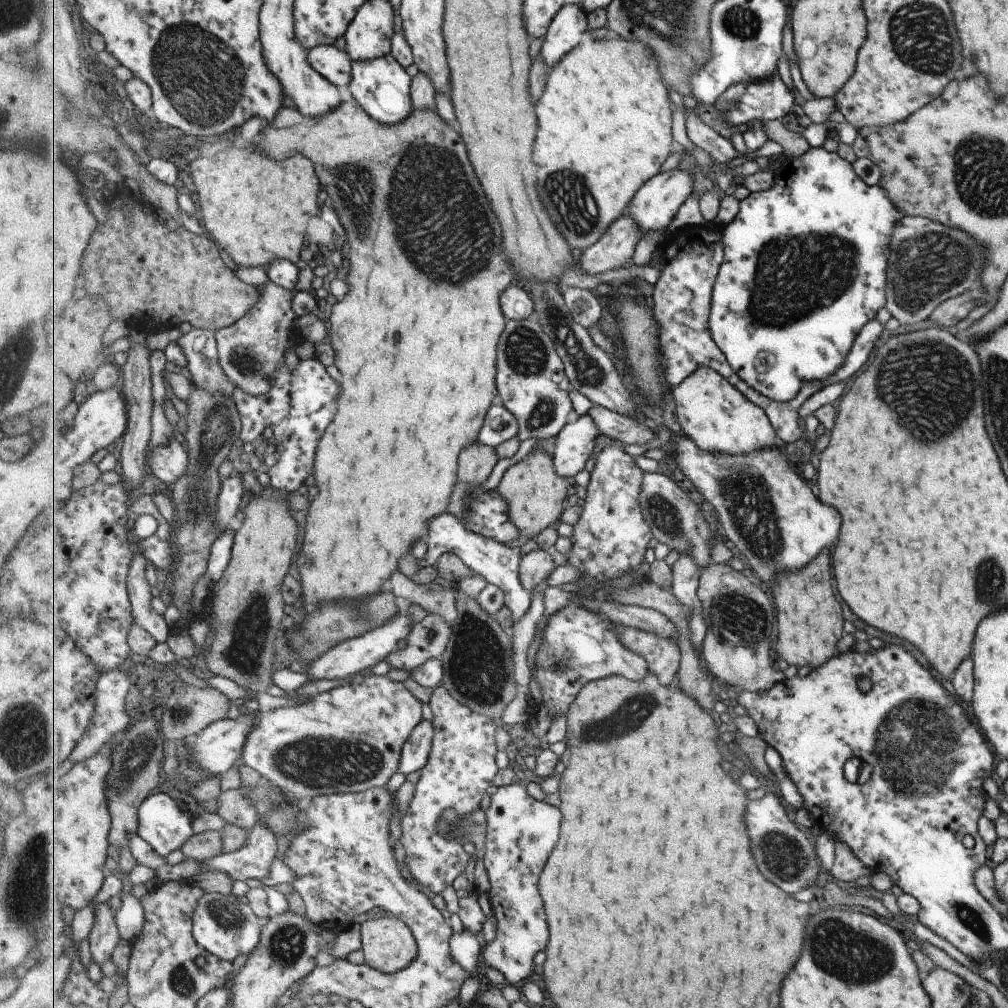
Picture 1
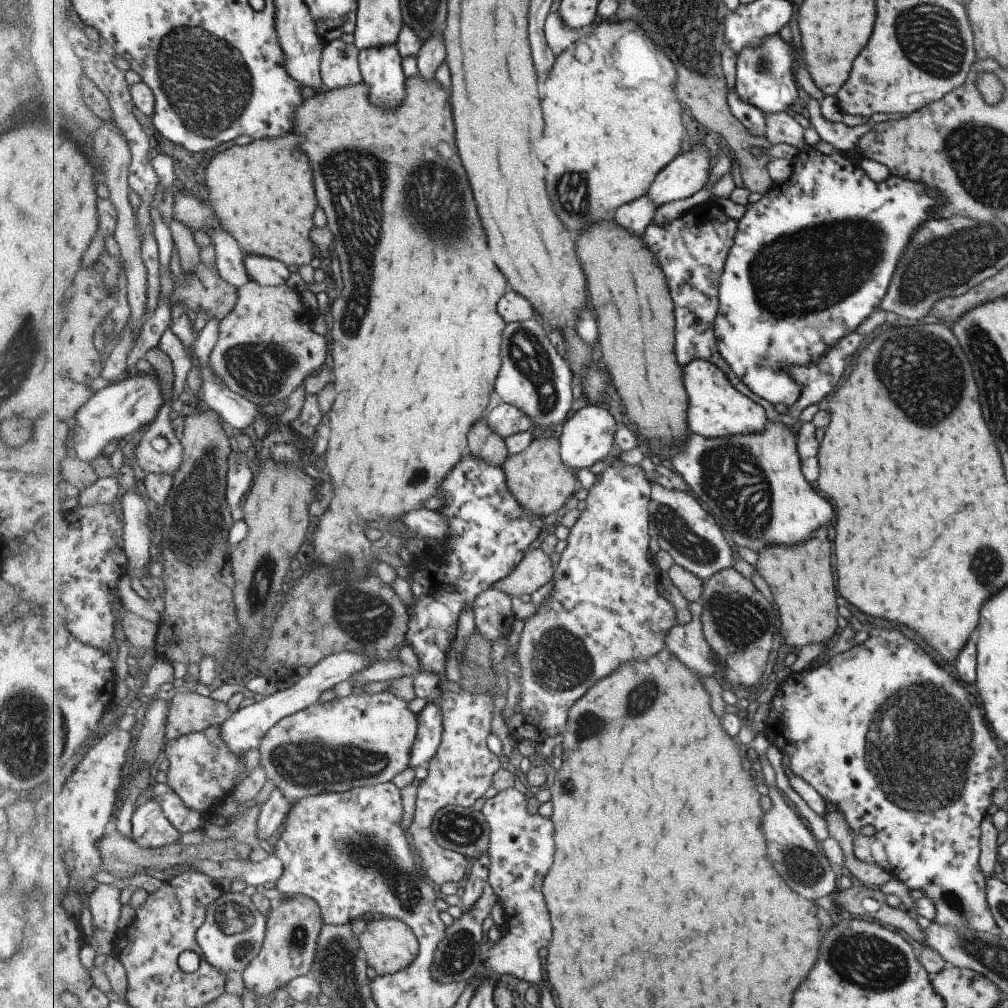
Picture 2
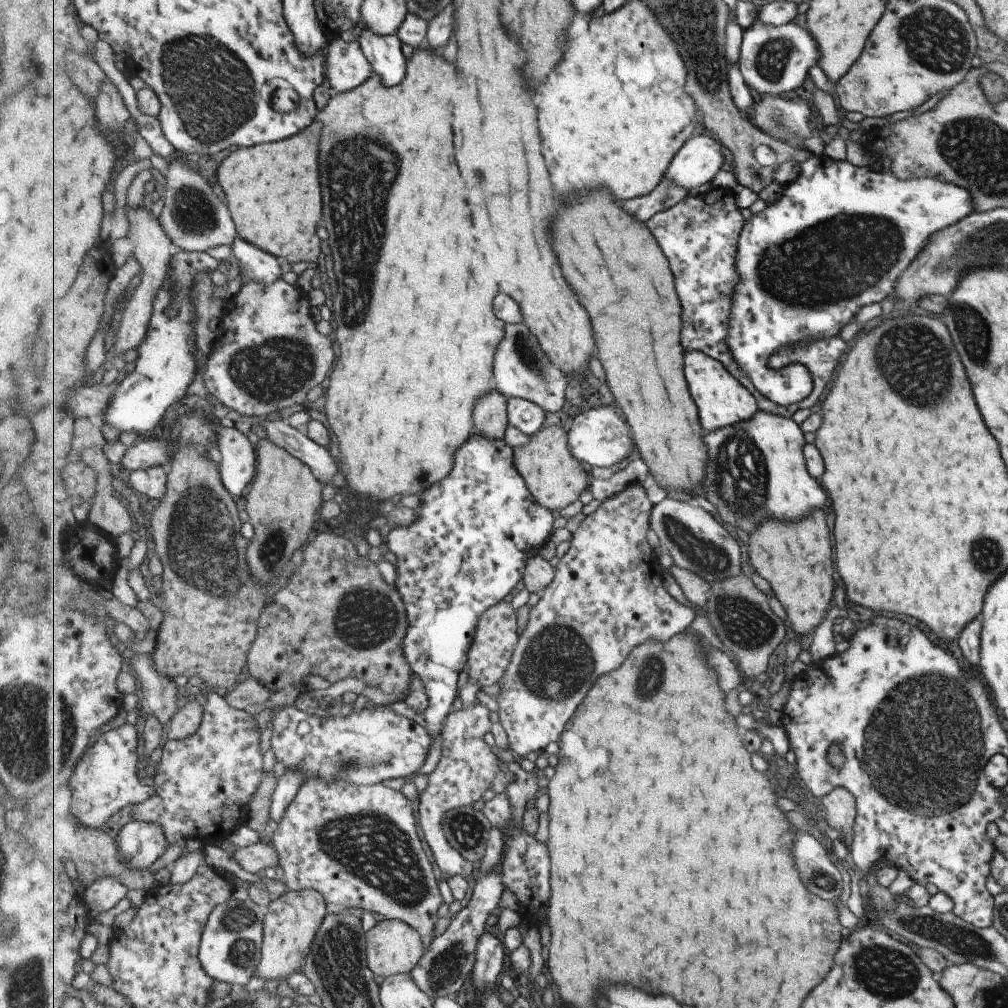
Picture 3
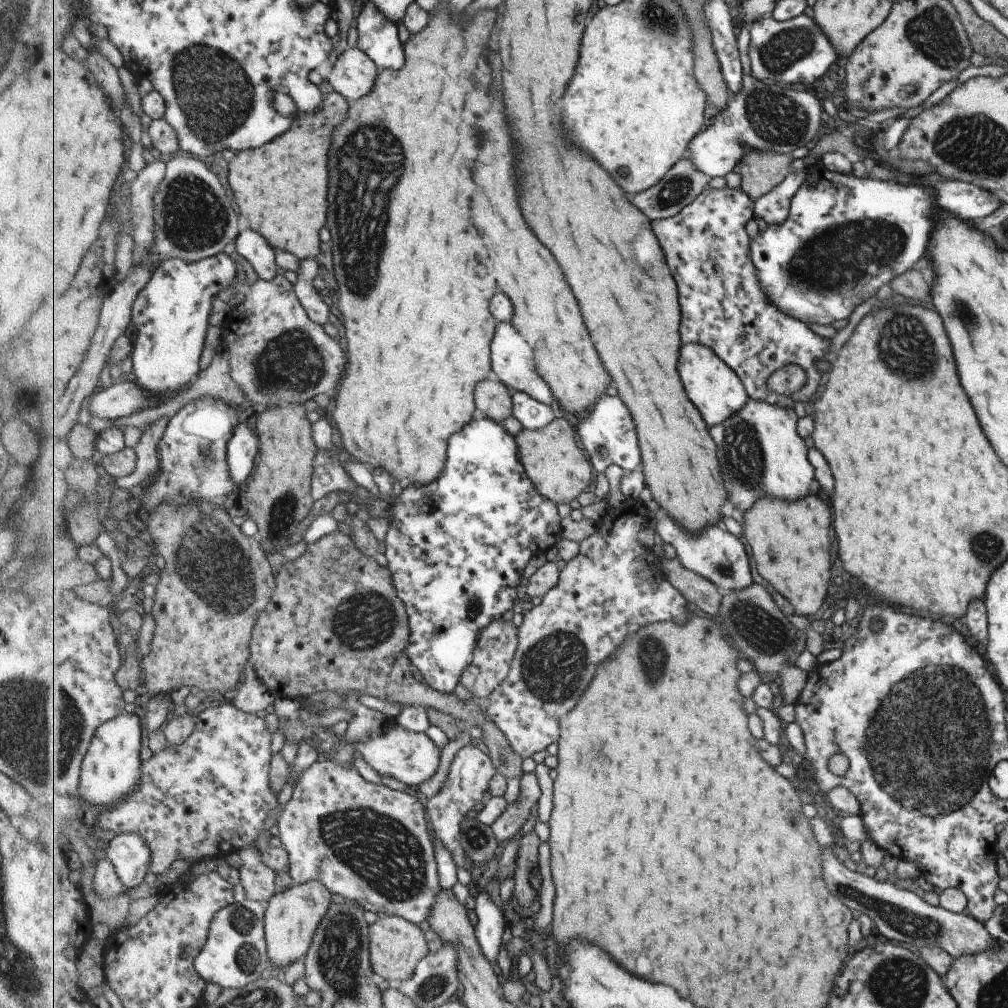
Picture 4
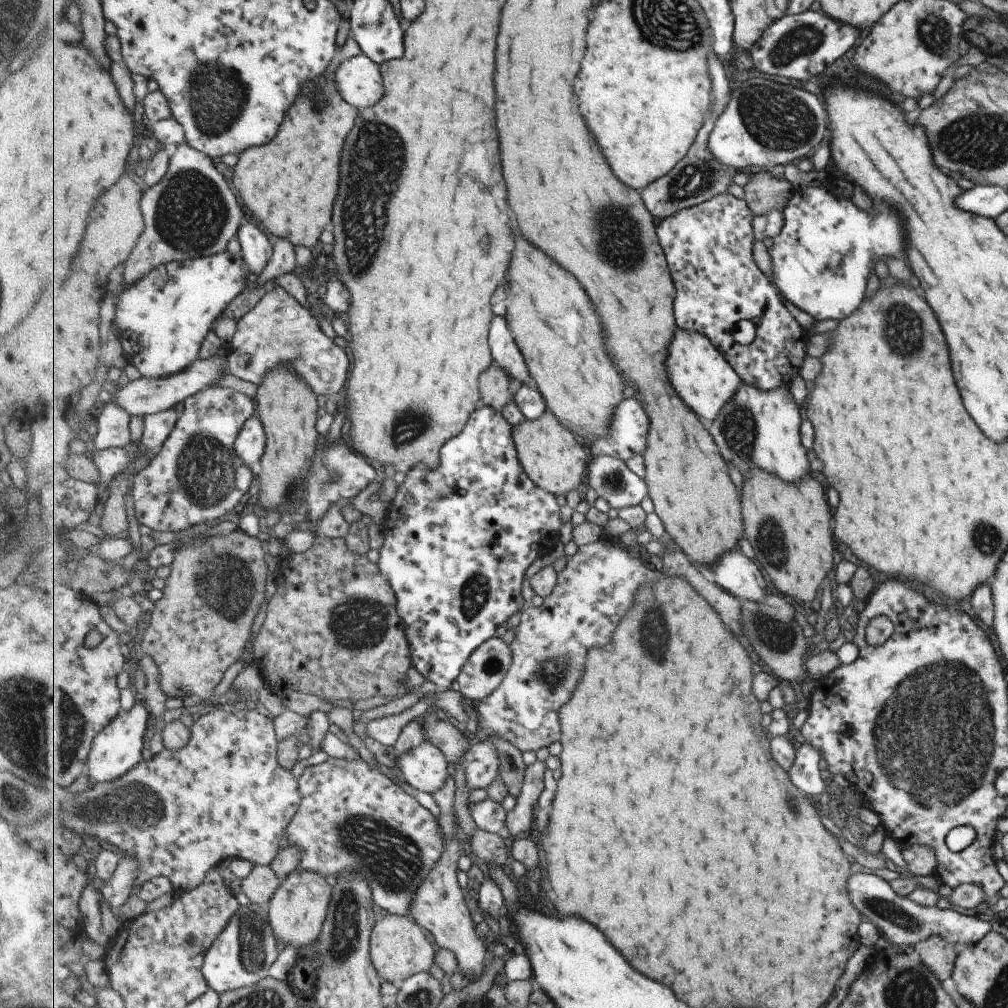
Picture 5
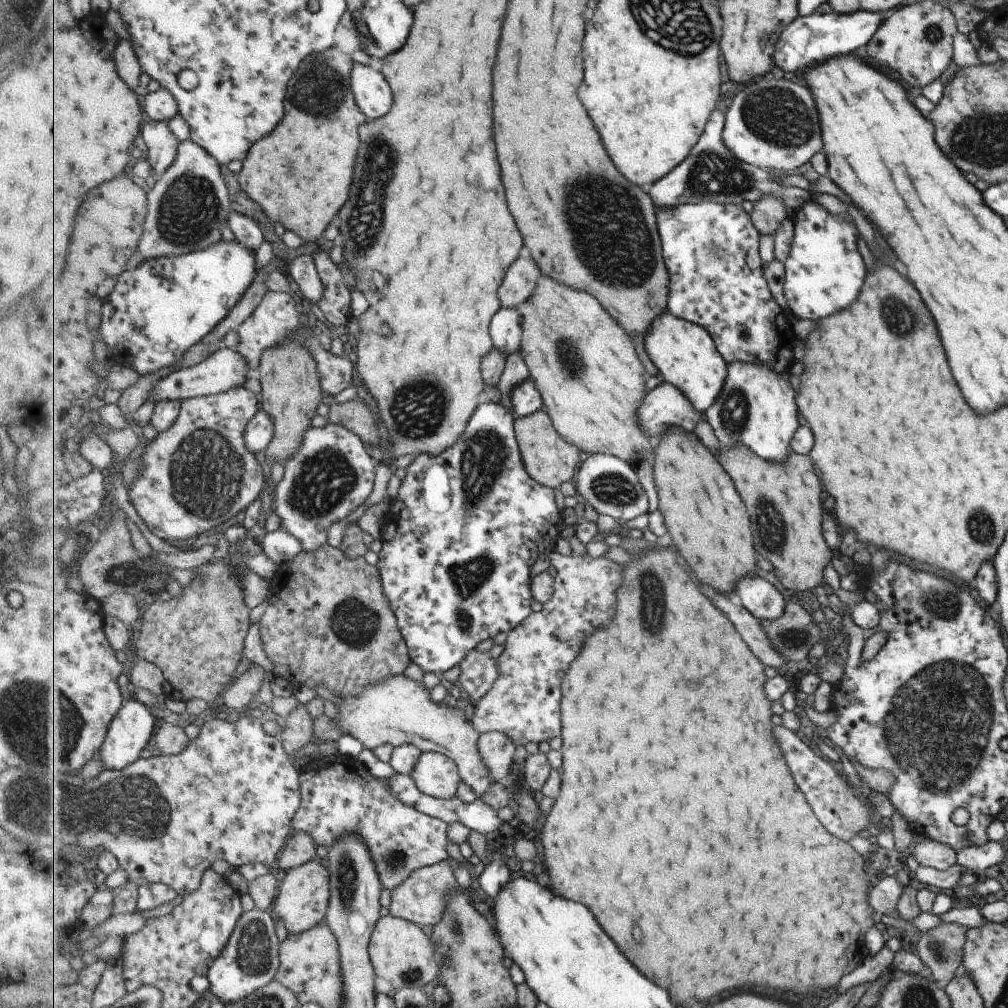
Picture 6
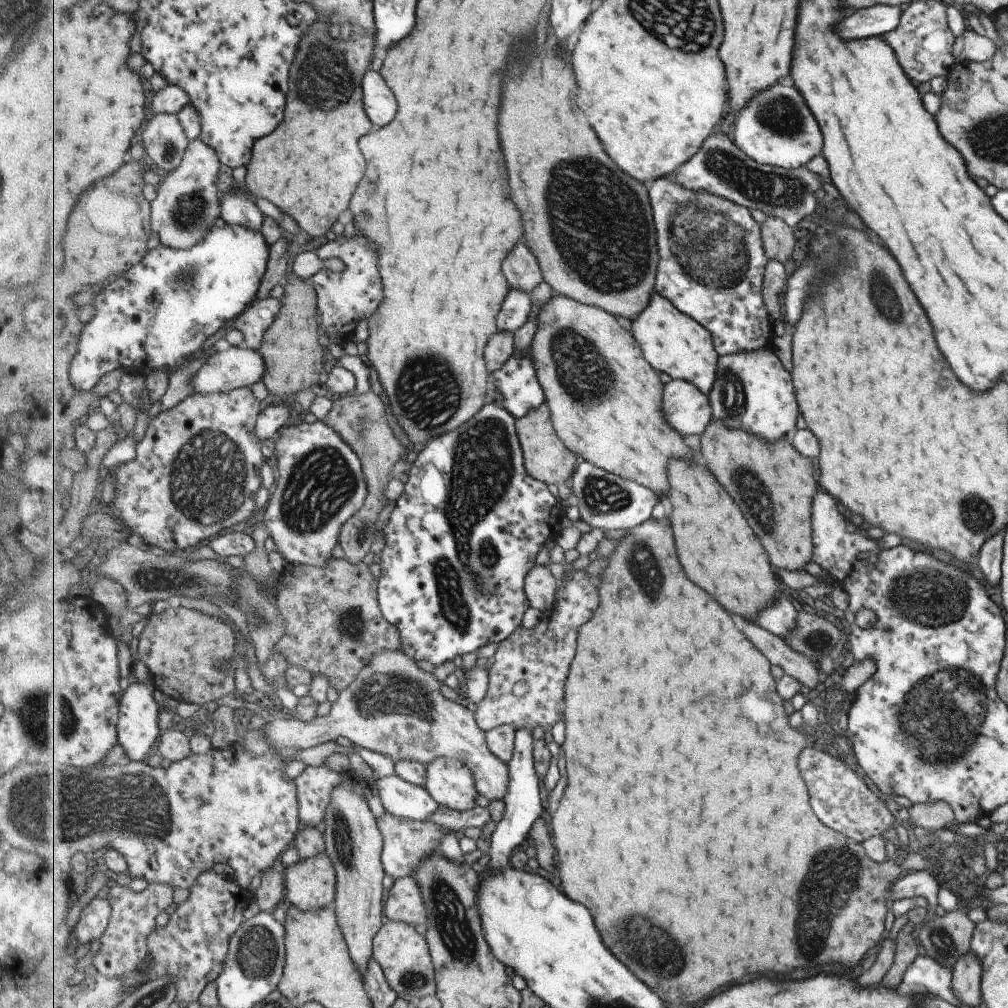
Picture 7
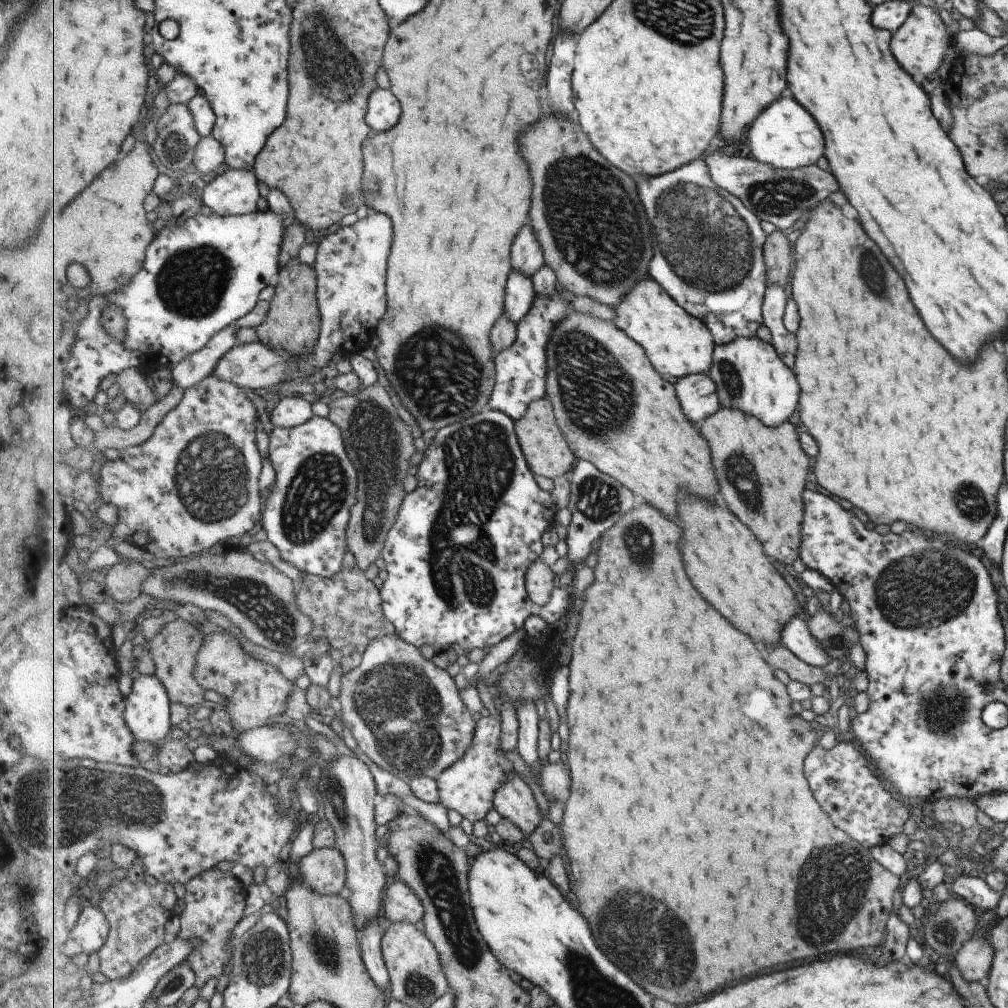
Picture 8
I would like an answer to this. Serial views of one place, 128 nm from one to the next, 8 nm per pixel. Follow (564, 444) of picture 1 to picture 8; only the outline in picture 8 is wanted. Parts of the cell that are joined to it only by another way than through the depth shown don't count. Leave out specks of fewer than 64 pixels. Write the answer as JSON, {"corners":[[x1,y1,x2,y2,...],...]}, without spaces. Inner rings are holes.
{"corners":[[691,374,680,378,674,385,687,418,691,418,695,425,700,426,705,419,721,410,720,394,711,374]]}

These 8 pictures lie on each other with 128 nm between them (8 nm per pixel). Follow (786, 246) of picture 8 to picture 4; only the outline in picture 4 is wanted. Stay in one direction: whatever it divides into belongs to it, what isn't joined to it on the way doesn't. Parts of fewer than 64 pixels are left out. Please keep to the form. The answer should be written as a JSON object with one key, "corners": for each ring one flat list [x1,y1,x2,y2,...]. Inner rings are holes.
{"corners":[[749,150,739,164,742,189,755,202,775,190,791,172,793,156]]}

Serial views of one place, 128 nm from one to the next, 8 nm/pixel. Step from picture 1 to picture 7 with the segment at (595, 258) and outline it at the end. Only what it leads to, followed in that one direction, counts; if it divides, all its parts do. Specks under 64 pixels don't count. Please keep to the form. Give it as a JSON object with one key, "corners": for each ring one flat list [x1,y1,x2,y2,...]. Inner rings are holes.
{"corners":[[713,133,702,149,673,174,681,186,709,190,715,196,727,198,749,210,761,210,767,216,781,218,787,226,797,226,813,211,815,192,823,183,819,174,813,174,807,165,797,169,761,164,747,156,729,136]]}

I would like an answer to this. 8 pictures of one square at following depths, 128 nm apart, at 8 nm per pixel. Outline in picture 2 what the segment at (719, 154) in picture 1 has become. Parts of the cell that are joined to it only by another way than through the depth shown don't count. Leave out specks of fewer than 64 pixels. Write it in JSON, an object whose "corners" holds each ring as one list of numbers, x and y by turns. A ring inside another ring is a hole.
{"corners":[[726,146,721,149,721,155,718,156,714,168,710,172,710,180,707,182,707,186,703,186,703,190,699,190,698,193,693,194,685,200,677,200,675,202,669,202,669,204,663,204,658,207,656,215,654,216,655,224,657,226,667,226,669,222,673,222,675,218,691,212,694,208,697,208,703,202,709,201,709,197,713,196,713,185,723,176,724,174,732,174,731,171,731,157,728,153]]}

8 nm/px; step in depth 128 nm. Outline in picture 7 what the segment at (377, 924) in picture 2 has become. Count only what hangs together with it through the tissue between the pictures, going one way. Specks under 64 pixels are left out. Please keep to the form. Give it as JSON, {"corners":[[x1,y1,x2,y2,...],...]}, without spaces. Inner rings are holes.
{"corners":[[387,921,374,938,374,958,383,968,393,990,401,997,437,996,438,982,434,959,426,937,405,921]]}

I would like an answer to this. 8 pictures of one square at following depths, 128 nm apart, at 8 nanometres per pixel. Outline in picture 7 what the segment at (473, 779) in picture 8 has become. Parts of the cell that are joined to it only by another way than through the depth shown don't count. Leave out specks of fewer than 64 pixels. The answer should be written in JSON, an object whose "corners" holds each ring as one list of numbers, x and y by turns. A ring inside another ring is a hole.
{"corners":[[581,569,567,570,563,577,554,609,542,615,534,627,515,630,495,652,487,696,473,707,483,732,490,733,500,726,516,726,516,730,525,726,552,728,563,719,566,680,578,649,580,629,595,616,601,604,602,576,592,577],[438,758,426,766,426,789,441,806,454,812,469,811,479,806,475,804,475,798,481,795,475,789,471,766,450,758]]}

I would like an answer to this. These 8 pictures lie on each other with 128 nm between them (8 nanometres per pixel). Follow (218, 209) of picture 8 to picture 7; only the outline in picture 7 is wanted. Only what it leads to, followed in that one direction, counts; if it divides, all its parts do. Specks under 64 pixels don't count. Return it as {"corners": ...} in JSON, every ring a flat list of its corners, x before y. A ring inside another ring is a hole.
{"corners":[[247,167,233,168,231,178,235,184,231,191,223,192,221,202,222,219,225,223,239,226,247,226,249,230,263,228,263,212,257,208,257,204,251,200,251,192,247,188]]}

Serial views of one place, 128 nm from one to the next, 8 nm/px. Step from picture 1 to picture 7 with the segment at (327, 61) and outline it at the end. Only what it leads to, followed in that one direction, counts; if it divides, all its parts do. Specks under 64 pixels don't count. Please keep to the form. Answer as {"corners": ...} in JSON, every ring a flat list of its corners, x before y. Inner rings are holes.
{"corners":[[369,70,363,78,363,94,366,111,373,120,375,128,389,124,397,114,397,98,391,88,383,80,383,76,375,70]]}

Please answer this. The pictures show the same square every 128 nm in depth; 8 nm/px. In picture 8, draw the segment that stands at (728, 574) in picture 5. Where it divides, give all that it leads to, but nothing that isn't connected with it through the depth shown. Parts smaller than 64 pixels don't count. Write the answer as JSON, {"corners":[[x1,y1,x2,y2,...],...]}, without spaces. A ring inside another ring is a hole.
{"corners":[[804,616,793,618,785,628,783,628,783,645,793,654,797,654,805,664,813,668,823,668,831,662,832,657,825,654,825,650,813,640,811,630]]}

